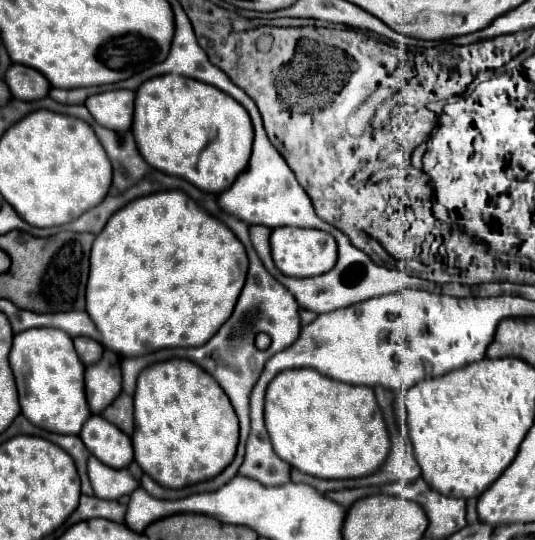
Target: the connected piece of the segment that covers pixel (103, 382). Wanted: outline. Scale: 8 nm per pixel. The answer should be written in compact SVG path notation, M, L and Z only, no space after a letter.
M106 350L98 364L86 368L86 400L92 414L102 414L102 410L120 394L120 360L118 354Z

